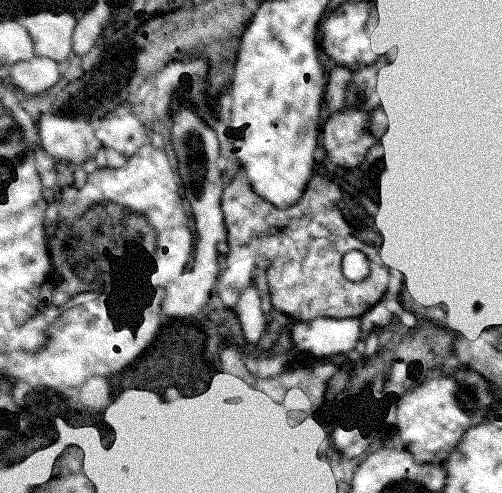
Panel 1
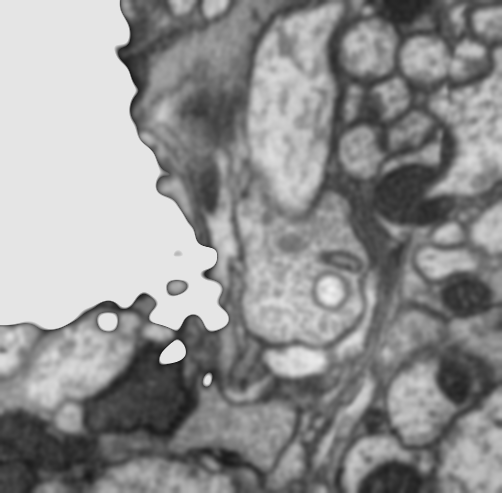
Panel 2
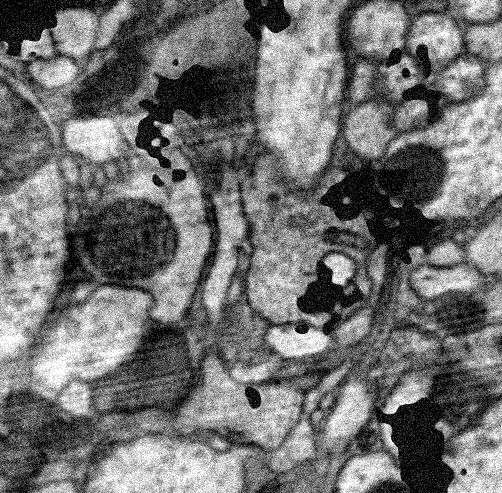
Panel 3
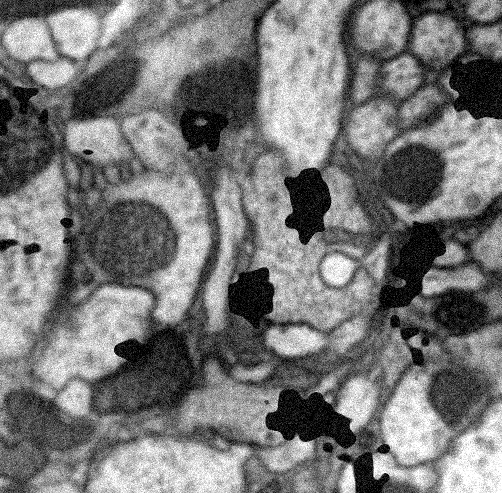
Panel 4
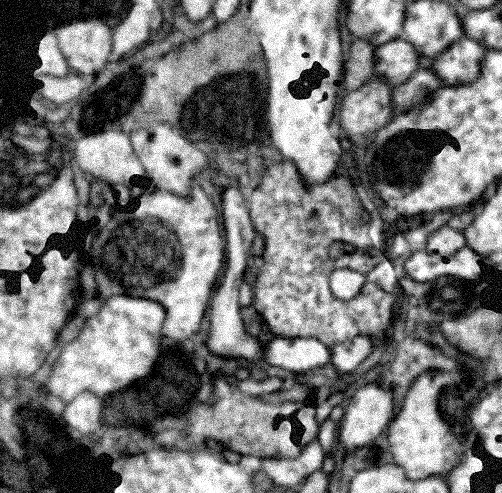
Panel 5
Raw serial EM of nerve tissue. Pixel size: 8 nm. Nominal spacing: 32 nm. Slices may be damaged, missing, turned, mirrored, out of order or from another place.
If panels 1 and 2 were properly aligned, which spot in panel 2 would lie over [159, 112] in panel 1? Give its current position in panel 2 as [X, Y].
[172, 127]

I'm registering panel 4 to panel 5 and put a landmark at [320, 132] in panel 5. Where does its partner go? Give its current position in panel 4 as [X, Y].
[312, 118]

